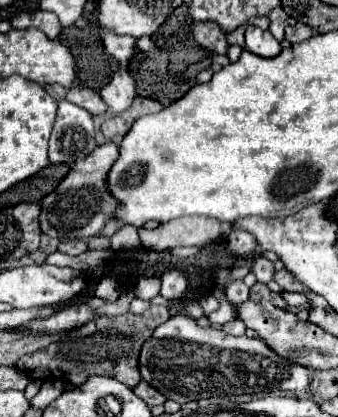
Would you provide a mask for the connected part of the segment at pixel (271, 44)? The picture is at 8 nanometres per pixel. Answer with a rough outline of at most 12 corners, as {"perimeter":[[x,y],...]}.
{"perimeter":[[246,26],[246,50],[274,58],[280,42],[258,26]]}

